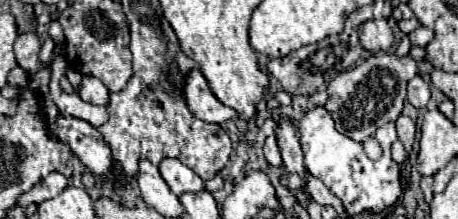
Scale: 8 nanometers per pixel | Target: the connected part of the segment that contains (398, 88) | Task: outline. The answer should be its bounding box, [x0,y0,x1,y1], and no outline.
[326,54,418,160]

